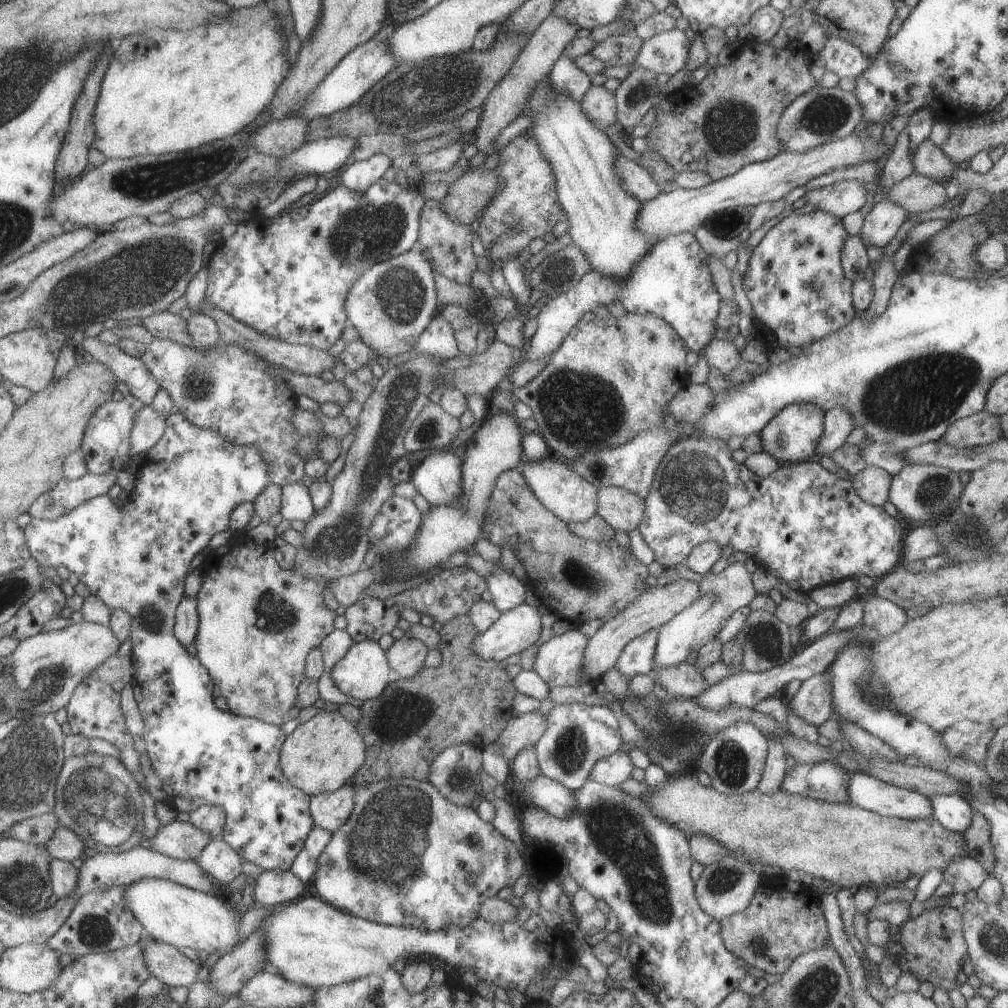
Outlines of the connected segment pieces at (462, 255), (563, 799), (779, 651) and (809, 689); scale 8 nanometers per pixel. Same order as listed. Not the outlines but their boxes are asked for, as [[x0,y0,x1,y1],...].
[[416,200,476,284],[507,774,577,820],[735,611,793,673],[788,671,833,726]]

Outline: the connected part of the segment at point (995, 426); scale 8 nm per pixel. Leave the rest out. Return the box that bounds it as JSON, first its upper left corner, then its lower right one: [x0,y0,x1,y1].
[937,410,1002,448]

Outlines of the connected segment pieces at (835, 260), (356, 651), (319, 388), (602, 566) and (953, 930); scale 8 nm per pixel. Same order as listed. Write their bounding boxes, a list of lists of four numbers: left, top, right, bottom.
[[741,210,856,353],[329,640,393,702],[279,369,349,408],[482,469,649,627],[895,906,968,992]]

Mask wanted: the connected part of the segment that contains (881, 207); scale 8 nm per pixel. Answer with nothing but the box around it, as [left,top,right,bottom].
[858,198,907,250]

